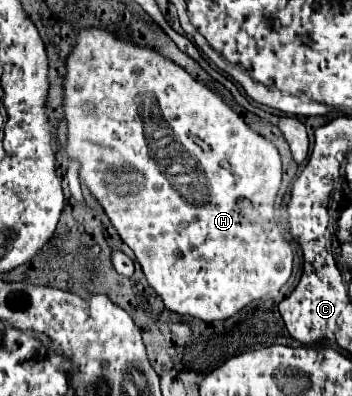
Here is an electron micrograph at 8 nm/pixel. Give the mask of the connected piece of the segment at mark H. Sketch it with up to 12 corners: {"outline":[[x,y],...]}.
{"outline":[[79,30],[67,158],[165,308],[289,280],[273,142]]}

